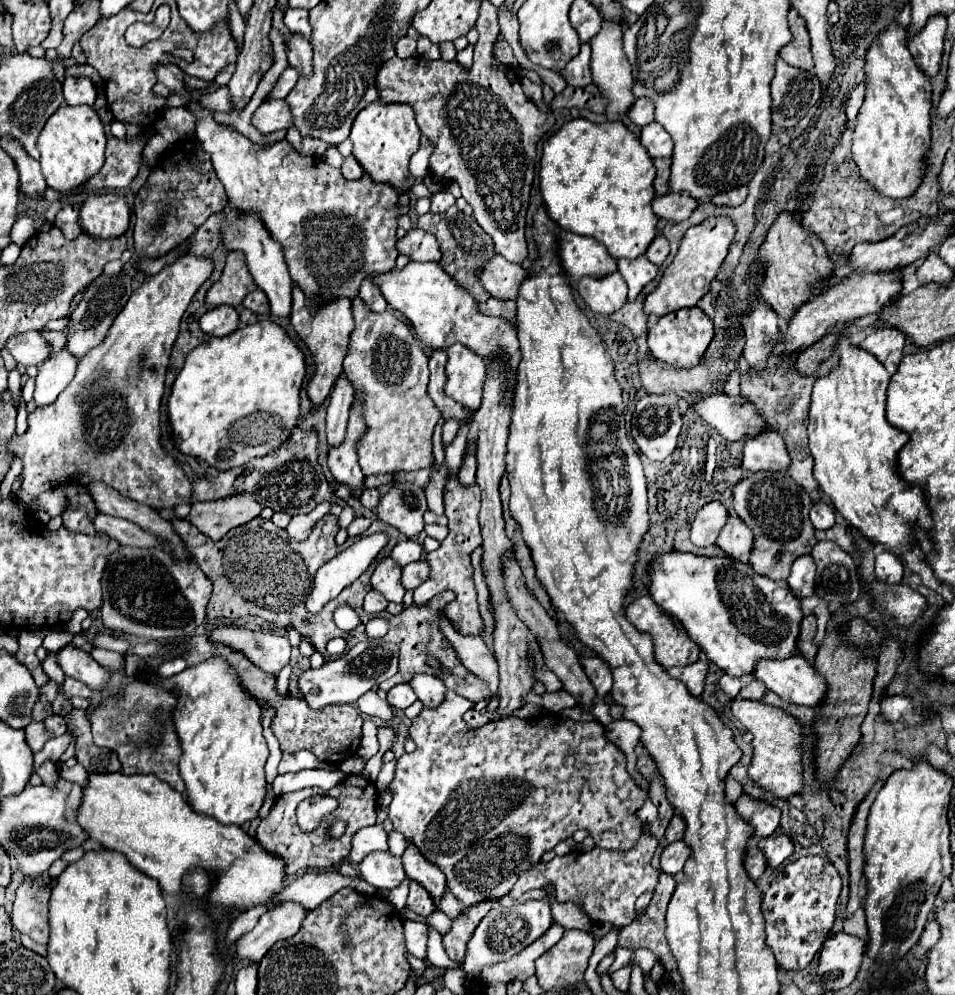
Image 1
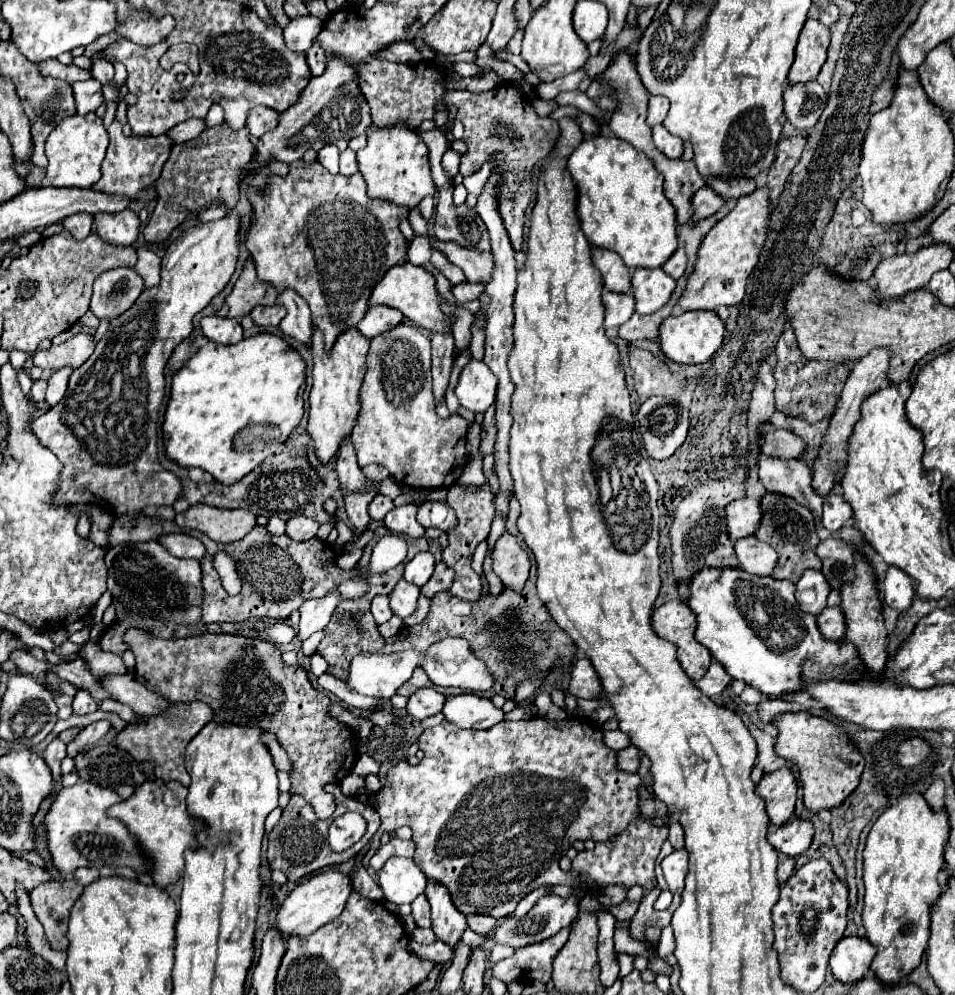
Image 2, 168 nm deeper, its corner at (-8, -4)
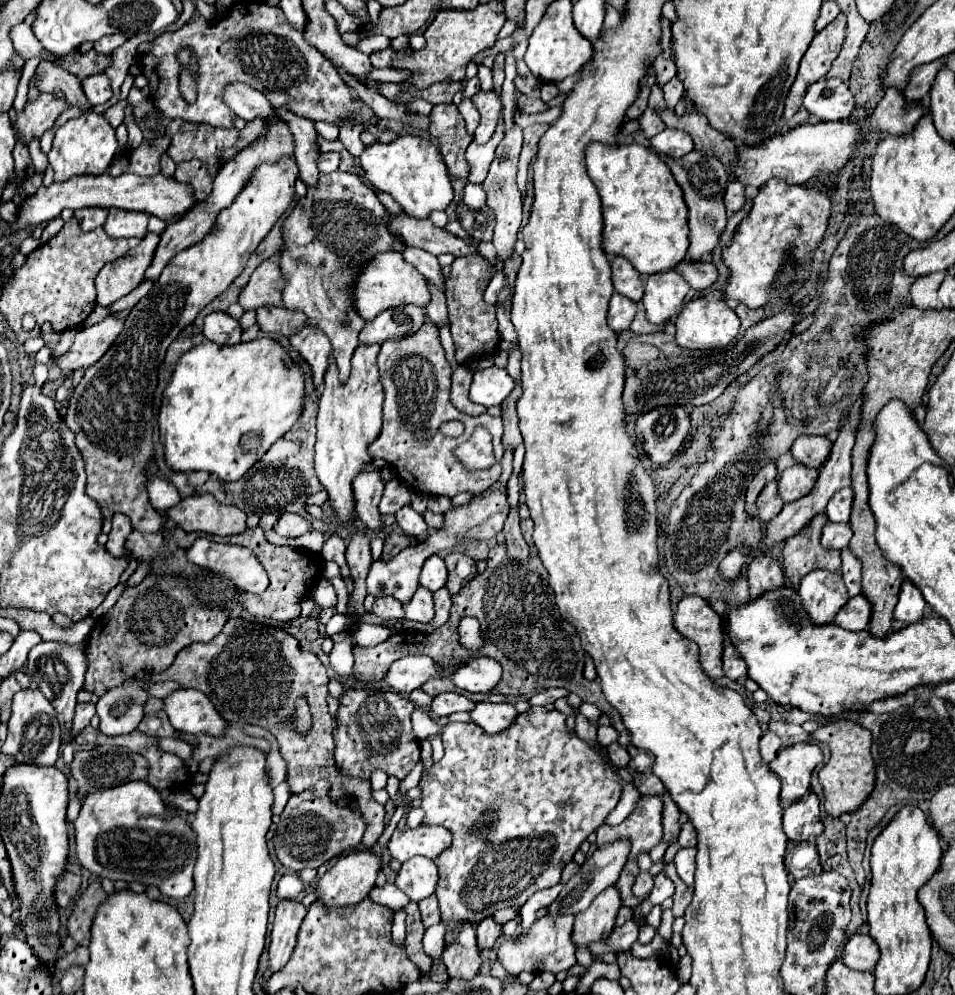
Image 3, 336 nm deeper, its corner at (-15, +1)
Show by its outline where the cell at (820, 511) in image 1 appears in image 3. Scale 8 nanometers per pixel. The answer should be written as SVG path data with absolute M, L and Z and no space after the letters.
M850 487L836 491L832 495L832 499L828 501L828 507L826 507L828 519L832 523L848 523L850 511L852 511L852 499L854 499L854 493Z

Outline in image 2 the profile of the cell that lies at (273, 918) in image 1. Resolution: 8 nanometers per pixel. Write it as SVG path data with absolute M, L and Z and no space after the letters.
M325 870L325 872L313 874L309 880L301 882L287 896L287 900L283 902L283 906L277 912L275 926L283 932L285 938L289 938L293 934L305 938L305 936L313 934L317 928L321 928L323 924L335 920L343 912L351 890L353 890L353 886L351 886L351 878L347 874L341 874L337 870Z

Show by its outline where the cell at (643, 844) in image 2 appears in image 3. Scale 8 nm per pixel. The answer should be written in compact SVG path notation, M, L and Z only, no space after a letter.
M642 797L638 807L620 825L602 825L598 829L598 847L614 843L618 839L630 841L628 861L638 861L640 853L650 853L662 843L662 799Z

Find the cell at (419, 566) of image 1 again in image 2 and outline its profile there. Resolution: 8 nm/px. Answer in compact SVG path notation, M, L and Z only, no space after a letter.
M439 562L435 566L435 572L431 576L431 580L421 588L421 594L427 598L433 598L437 592L449 590L453 584L453 570L449 566L445 566L443 562Z

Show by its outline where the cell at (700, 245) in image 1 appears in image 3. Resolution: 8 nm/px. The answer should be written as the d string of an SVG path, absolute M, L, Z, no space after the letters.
M770 179L764 183L752 203L750 213L736 227L736 233L730 245L722 251L724 265L730 271L730 279L722 291L724 301L740 301L750 309L758 309L768 303L768 289L776 277L776 271L782 265L782 259L790 245L794 245L796 261L802 259L802 245L808 245L810 239L820 239L826 231L830 215L830 201L818 191L788 185L780 179Z

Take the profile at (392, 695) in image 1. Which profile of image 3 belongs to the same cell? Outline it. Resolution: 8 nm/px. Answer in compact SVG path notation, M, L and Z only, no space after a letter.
M450 691L450 693L438 693L436 697L432 697L430 711L436 717L446 717L454 711L470 711L472 707L474 707L474 703L466 695Z

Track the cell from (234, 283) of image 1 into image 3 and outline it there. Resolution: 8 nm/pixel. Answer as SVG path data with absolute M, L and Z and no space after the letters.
M266 259L262 261L256 271L252 273L248 285L242 289L238 303L244 311L258 309L264 305L282 305L282 289L284 289L284 277L280 275L278 259Z

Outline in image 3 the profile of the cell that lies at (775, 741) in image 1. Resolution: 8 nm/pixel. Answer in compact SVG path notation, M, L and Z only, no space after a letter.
M838 719L838 721L820 725L816 731L810 733L810 737L830 747L828 765L824 765L818 773L818 781L824 789L826 813L832 817L838 817L840 813L854 811L868 797L868 791L872 791L872 783L874 783L874 759L870 755L870 745L872 745L870 731L850 719Z

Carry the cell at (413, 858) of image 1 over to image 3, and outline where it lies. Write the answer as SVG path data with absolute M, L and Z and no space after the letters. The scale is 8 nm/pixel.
M460 923L456 925L456 939L444 947L442 961L448 969L450 977L462 977L472 979L480 969L480 953L476 947L476 927L472 923Z

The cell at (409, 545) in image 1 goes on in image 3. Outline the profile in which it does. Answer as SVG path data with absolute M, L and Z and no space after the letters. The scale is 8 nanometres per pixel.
M430 555L422 567L422 573L420 573L420 585L430 589L430 591L436 591L440 587L444 587L446 583L446 565L444 565L444 559L438 557L438 555Z

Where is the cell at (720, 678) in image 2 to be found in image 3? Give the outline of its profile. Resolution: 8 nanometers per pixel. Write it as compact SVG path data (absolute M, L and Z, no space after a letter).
M724 643L724 655L722 655L722 669L724 669L724 677L736 681L742 675L746 675L746 667L742 659L736 659L736 651L732 647L732 643Z

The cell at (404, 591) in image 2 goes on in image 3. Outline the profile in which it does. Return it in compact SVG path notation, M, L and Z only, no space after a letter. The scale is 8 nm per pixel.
M418 585L416 593L412 595L412 599L402 605L406 619L420 621L420 623L428 623L434 617L434 609L432 607L434 607L434 603L432 603L432 591L424 589L422 585Z

